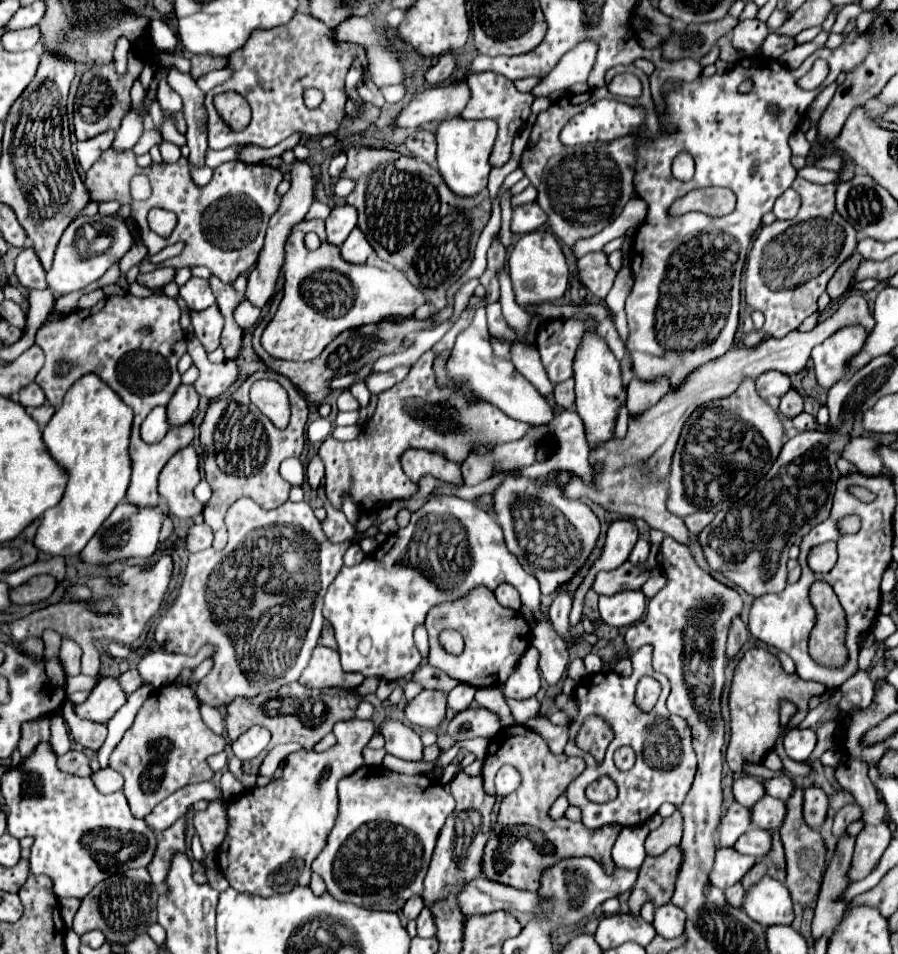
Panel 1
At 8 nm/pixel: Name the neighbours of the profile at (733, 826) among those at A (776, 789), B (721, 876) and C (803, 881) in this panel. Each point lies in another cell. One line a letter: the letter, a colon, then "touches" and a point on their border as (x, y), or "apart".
A: apart
B: touches (725, 846)
C: apart

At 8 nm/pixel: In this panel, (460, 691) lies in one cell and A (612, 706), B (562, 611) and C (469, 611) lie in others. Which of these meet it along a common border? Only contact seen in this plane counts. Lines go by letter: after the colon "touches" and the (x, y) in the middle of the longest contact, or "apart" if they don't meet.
A: apart
B: apart
C: touches (470, 684)

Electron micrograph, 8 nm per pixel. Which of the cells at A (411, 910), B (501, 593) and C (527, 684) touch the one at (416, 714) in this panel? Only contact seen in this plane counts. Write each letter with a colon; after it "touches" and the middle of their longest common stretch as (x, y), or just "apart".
A: apart
B: apart
C: apart

